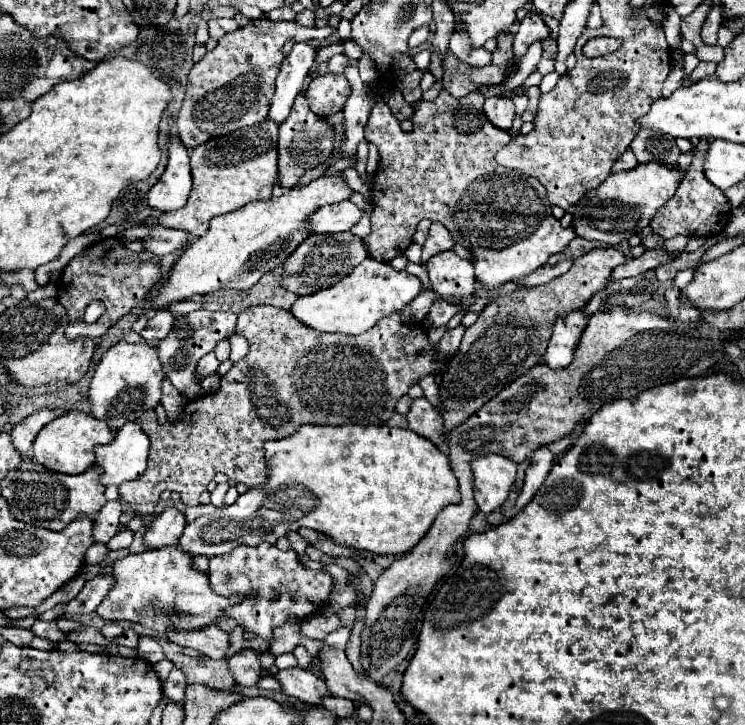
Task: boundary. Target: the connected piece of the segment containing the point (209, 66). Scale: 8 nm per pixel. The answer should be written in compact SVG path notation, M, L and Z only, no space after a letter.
M260 18L252 20L244 28L238 28L236 32L226 34L214 50L206 52L188 74L186 98L176 120L182 144L186 148L196 148L212 138L266 120L270 100L274 96L274 78L278 76L284 60L282 46L286 40L296 38L298 34L300 42L306 40L304 26L300 26L300 32L290 32L288 22Z

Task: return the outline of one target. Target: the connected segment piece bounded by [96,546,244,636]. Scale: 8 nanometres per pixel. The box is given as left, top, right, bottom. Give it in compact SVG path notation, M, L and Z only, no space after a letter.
M164 546L146 550L142 554L130 554L114 564L116 584L108 596L96 608L96 614L104 620L136 622L148 630L168 636L172 630L200 630L216 624L224 618L230 606L242 602L242 594L220 596L210 588L208 574L194 568L194 558L178 548Z

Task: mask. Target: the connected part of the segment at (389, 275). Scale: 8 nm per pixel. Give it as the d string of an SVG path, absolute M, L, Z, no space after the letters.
M366 258L360 266L352 270L346 278L336 282L330 288L318 290L308 296L300 296L290 312L300 322L306 324L318 332L342 332L342 334L364 334L368 332L380 318L402 310L406 304L410 304L418 292L422 282L408 274L406 270L396 272L386 262L378 262L374 258Z

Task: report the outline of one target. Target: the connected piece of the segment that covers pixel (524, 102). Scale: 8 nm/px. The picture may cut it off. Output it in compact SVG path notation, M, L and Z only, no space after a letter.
M506 91L501 96L511 99L516 107L516 114L522 116L528 105L528 97L526 95L513 95L511 91Z

